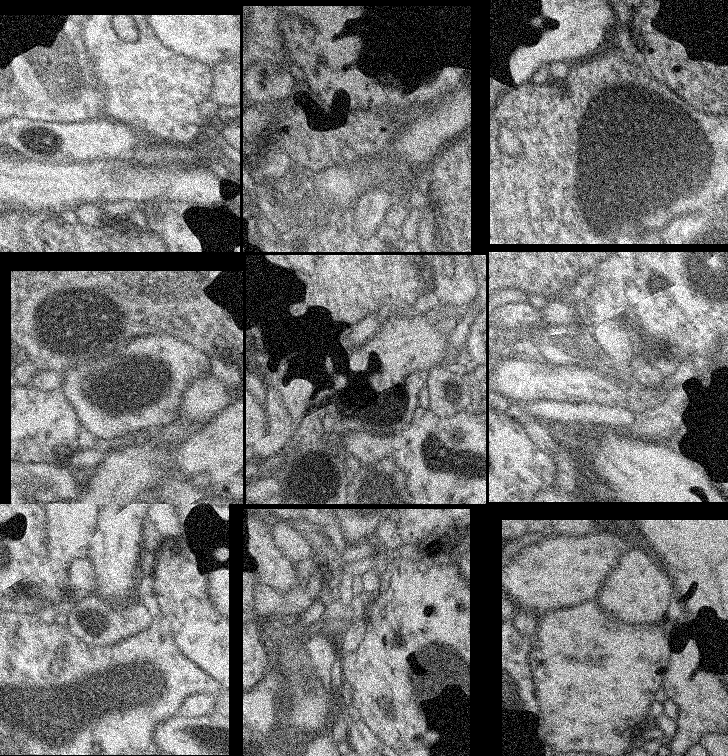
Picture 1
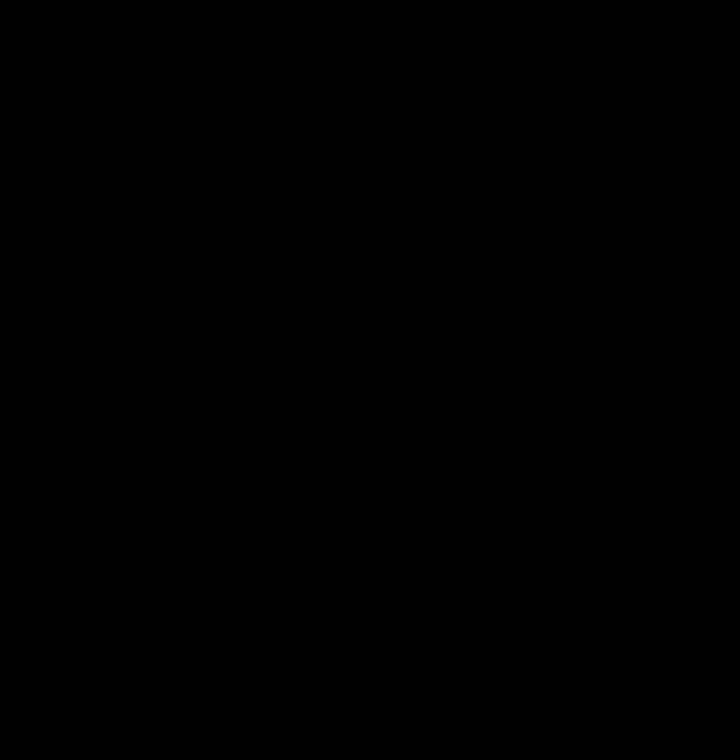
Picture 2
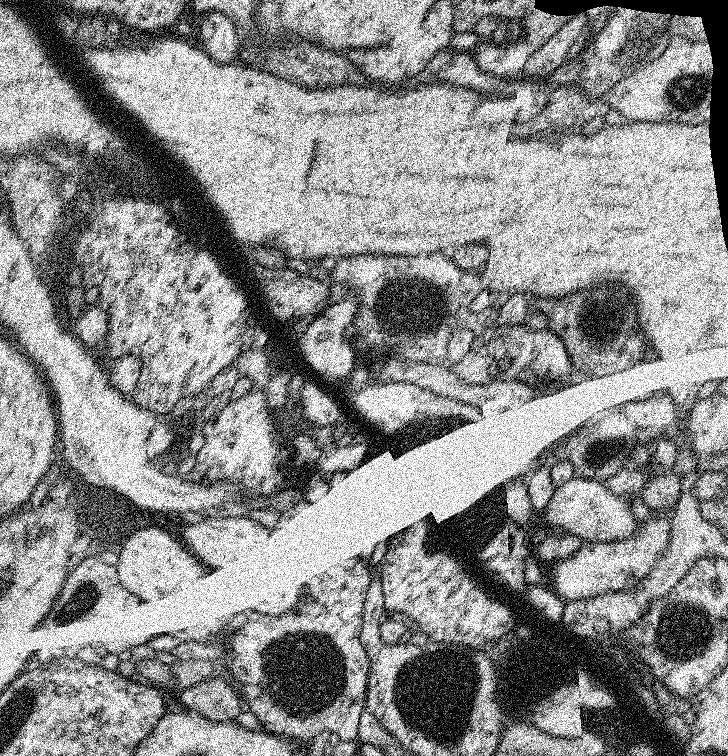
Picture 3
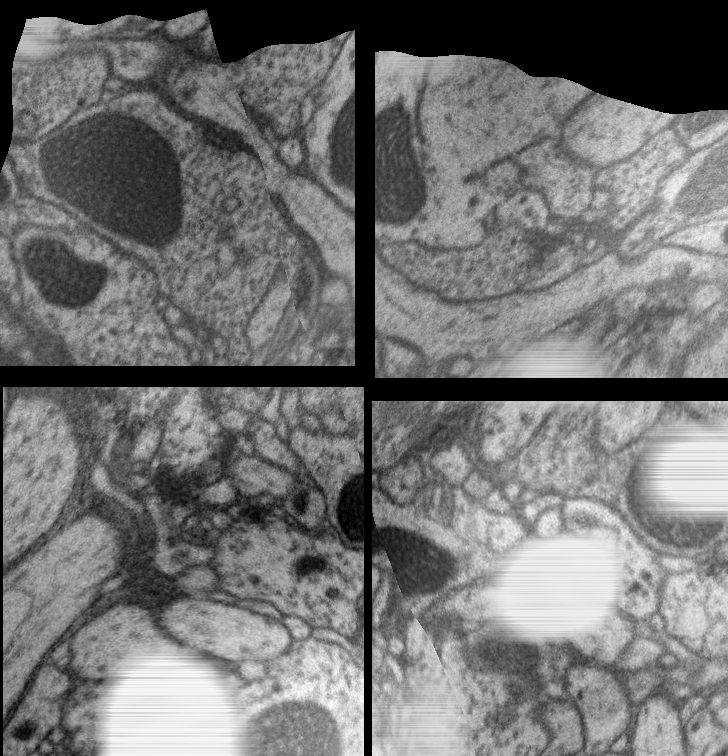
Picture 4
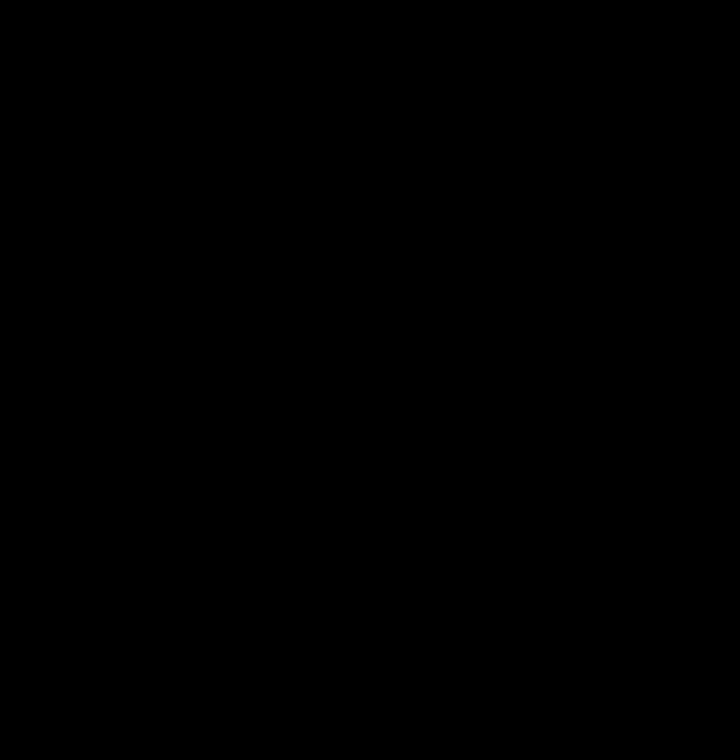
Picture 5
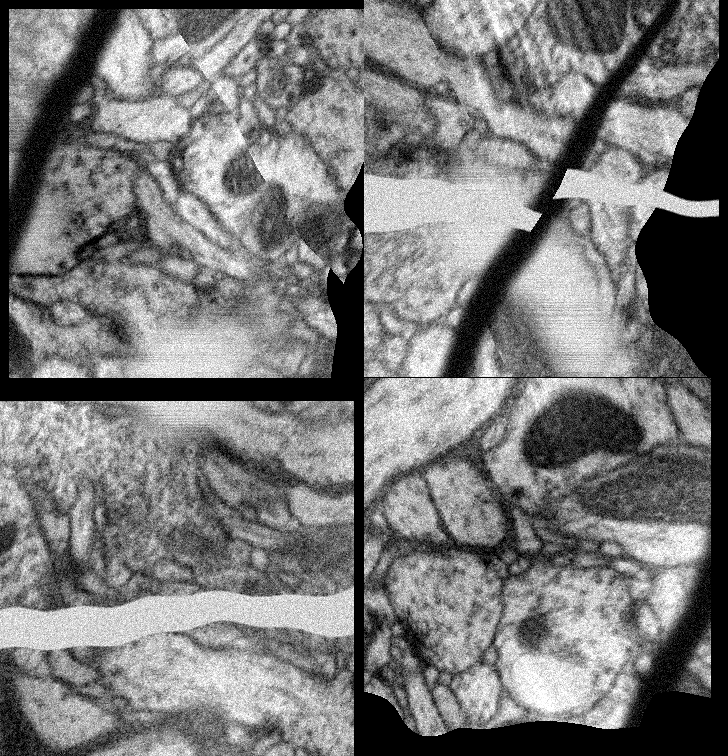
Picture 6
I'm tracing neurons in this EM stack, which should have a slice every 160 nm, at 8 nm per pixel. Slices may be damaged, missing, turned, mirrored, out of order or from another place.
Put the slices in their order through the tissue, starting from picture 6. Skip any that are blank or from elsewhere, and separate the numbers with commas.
6, 1, 4, 3

